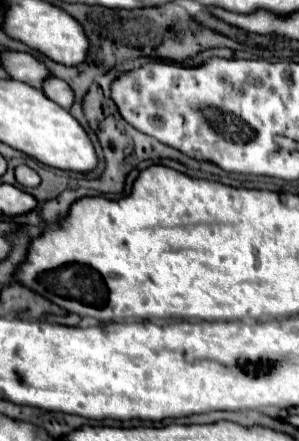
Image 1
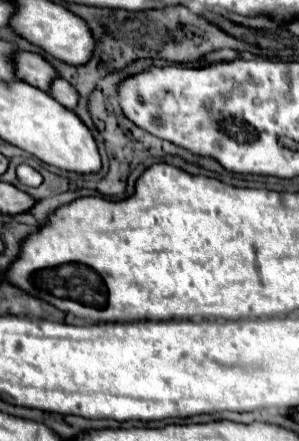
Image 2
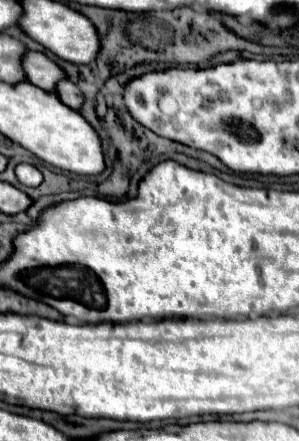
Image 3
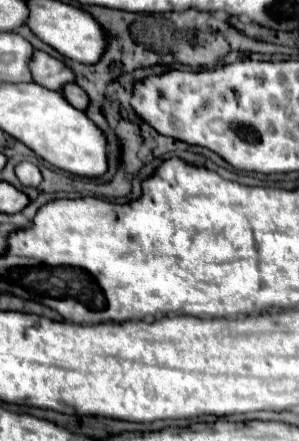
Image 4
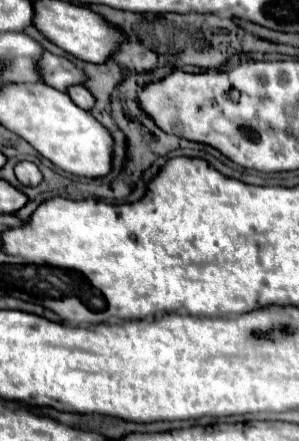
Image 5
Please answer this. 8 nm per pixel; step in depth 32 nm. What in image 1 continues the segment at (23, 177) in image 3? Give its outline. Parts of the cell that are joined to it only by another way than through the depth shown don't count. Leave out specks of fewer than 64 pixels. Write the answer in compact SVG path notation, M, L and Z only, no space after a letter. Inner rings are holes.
M20 164L20 166L16 168L16 180L18 180L22 186L38 186L38 184L40 184L40 176L38 176L32 168L28 168L26 164Z

